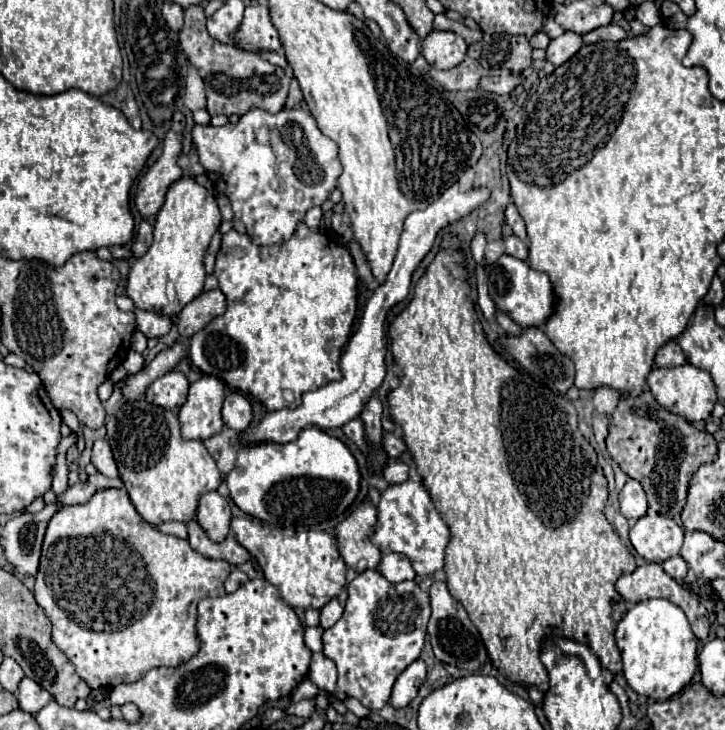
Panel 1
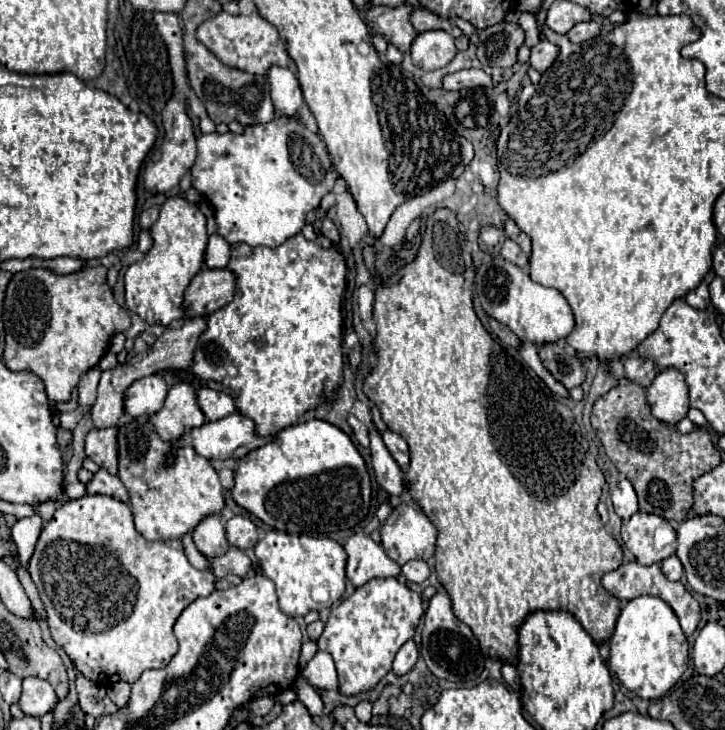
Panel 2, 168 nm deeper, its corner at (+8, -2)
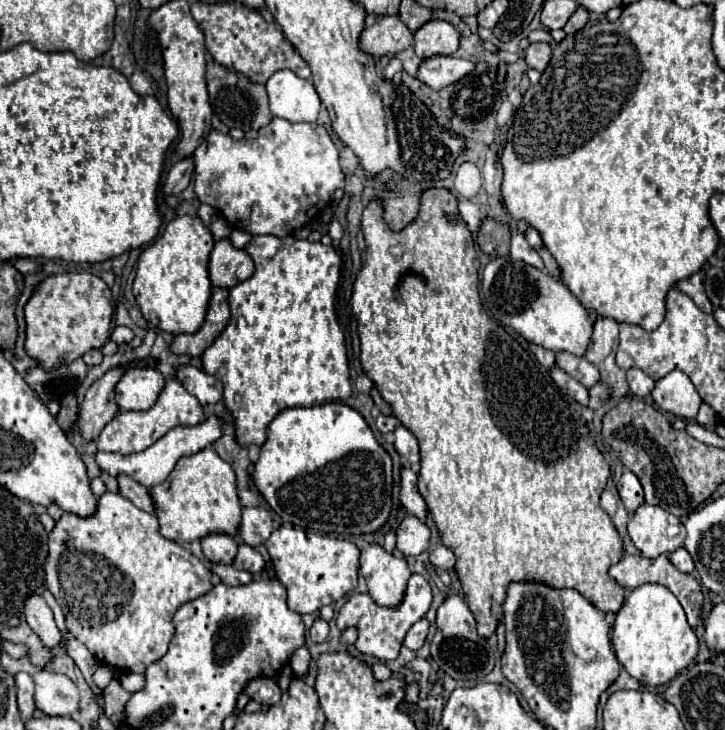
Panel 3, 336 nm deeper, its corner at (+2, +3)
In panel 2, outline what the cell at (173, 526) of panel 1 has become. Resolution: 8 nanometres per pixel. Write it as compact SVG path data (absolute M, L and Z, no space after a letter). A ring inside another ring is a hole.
M190 534L182 538L182 544L184 544L186 556L188 556L188 560L190 560L190 564L192 564L194 568L198 568L198 570L210 570L210 562L208 562L208 558L196 550L196 546L194 546Z

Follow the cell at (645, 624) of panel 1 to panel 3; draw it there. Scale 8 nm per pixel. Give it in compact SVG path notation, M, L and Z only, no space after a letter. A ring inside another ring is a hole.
M658 583L640 585L628 595L628 599L624 601L622 609L616 615L616 623L614 623L614 631L612 631L612 647L614 647L614 653L620 661L620 665L628 671L628 675L632 675L642 685L650 685L650 687L658 687L658 685L672 681L698 655L698 639L696 639L694 631L690 629L690 625L686 623L682 605L664 585L658 585Z

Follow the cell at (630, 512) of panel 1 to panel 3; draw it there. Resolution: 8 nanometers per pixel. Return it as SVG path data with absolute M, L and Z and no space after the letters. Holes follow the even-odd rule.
M624 471L624 475L620 477L618 493L620 493L620 499L622 499L622 503L624 503L624 507L628 509L630 515L644 503L642 485L632 471Z

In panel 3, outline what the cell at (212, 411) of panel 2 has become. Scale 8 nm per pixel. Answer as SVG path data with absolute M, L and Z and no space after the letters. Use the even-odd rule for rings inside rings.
M182 365L178 369L178 379L200 401L200 405L216 405L218 401L222 401L222 383L214 375L208 375L192 365Z

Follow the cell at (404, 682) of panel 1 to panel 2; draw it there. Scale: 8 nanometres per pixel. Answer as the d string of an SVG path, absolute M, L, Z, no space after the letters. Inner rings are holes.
M408 640L408 642L398 650L398 654L396 654L396 658L394 658L394 664L392 664L392 670L394 670L398 676L402 676L402 674L406 674L406 672L410 672L410 670L414 668L416 660L418 660L416 644L414 644L414 640Z

